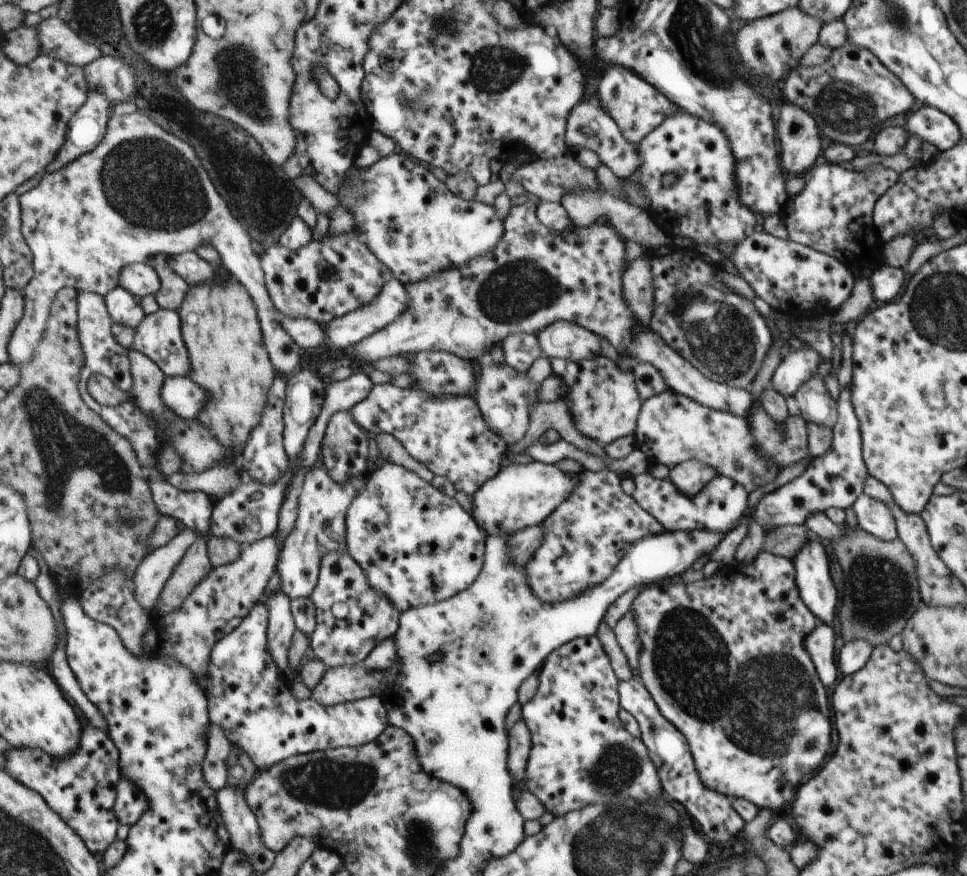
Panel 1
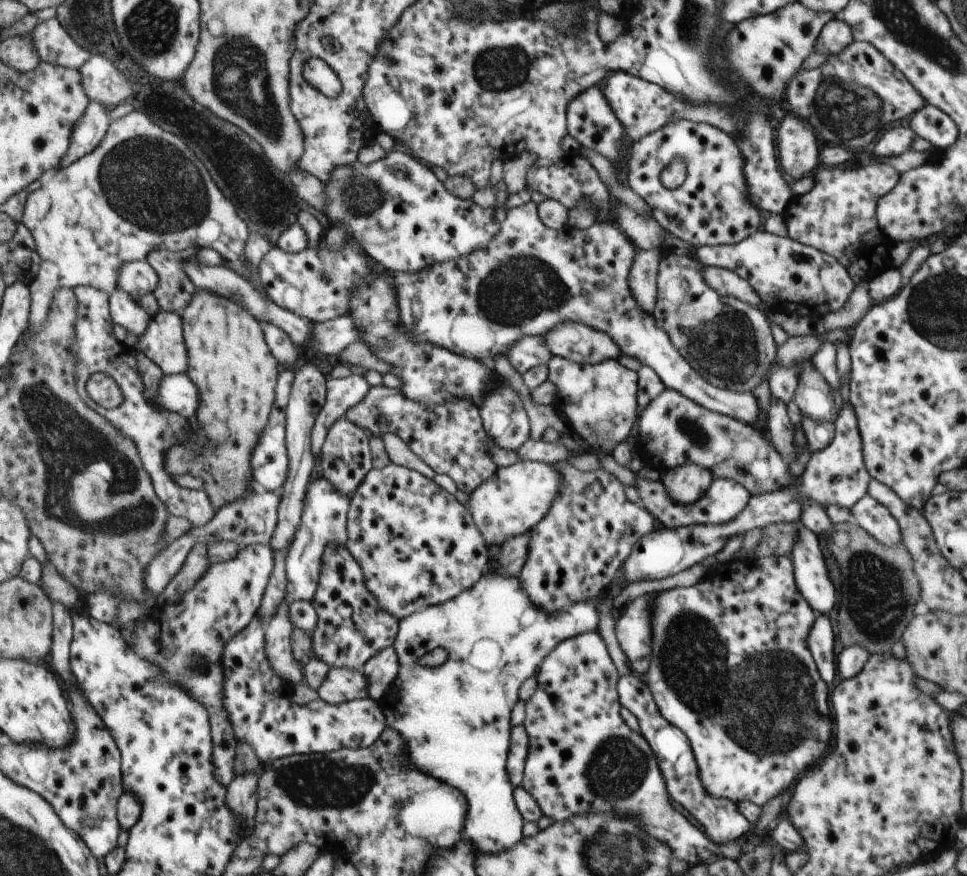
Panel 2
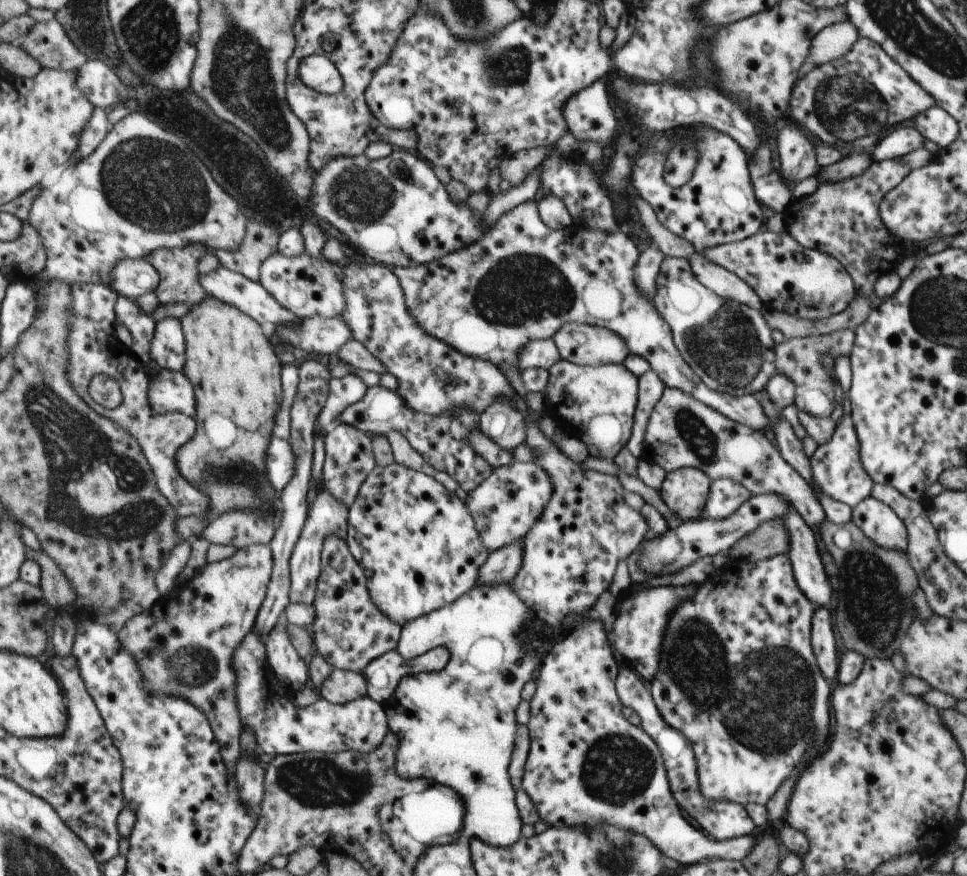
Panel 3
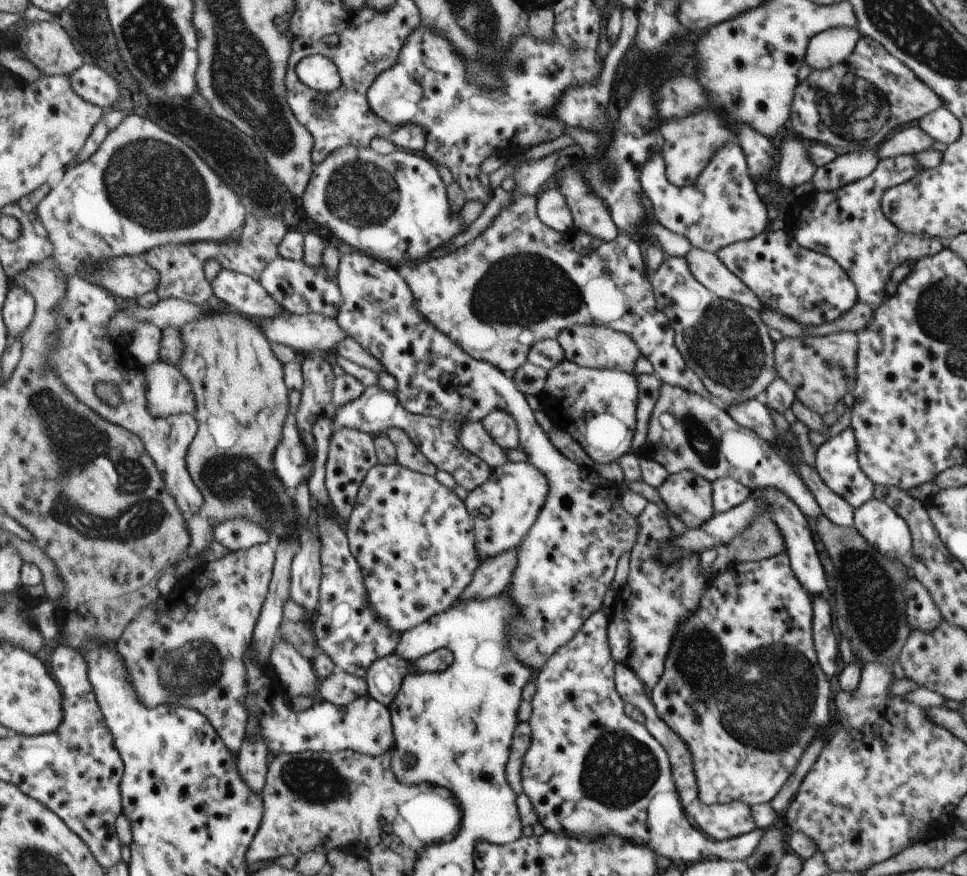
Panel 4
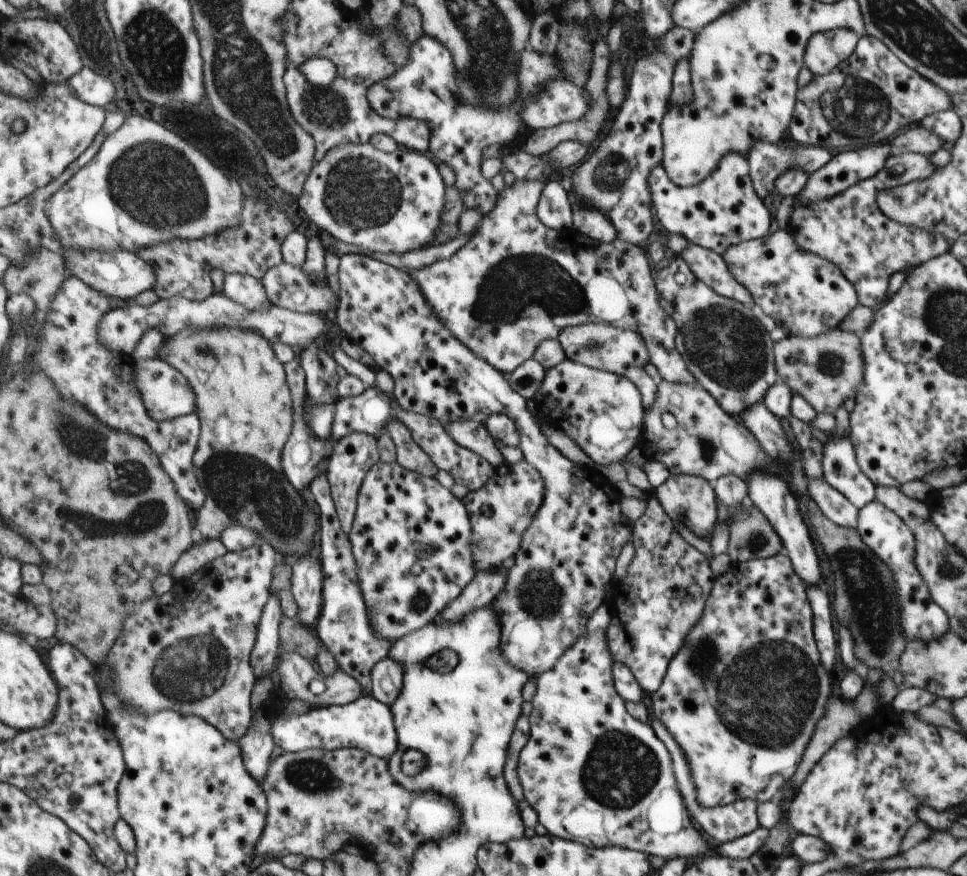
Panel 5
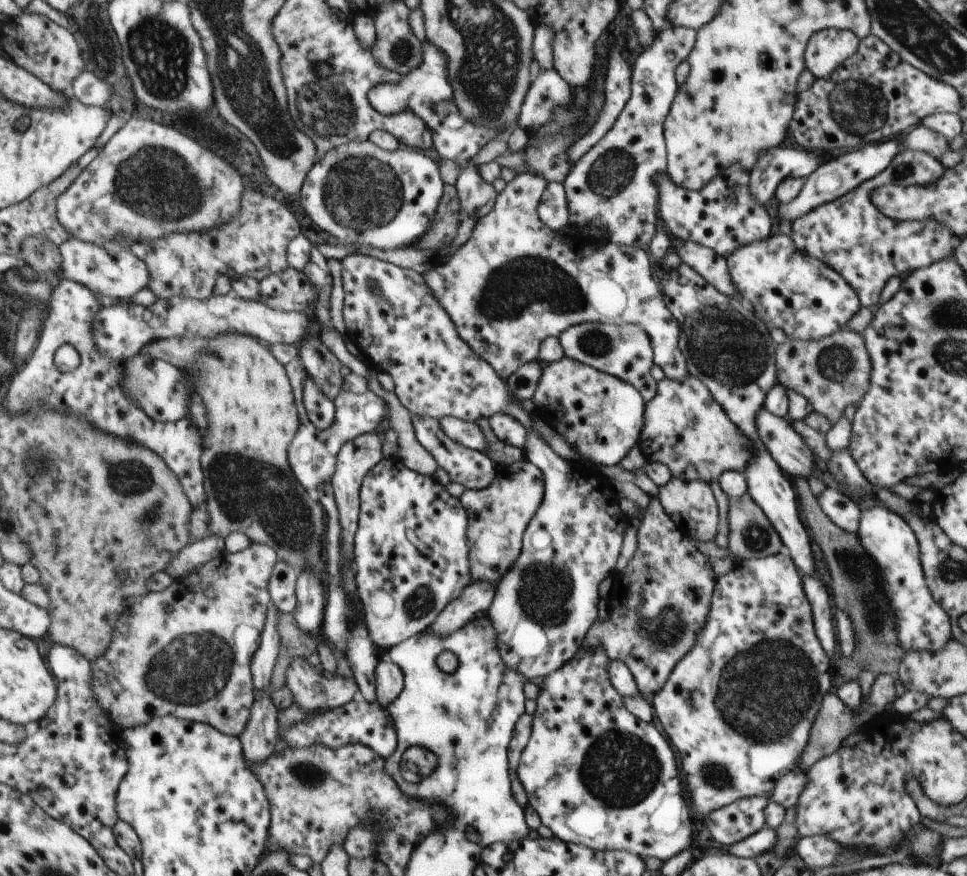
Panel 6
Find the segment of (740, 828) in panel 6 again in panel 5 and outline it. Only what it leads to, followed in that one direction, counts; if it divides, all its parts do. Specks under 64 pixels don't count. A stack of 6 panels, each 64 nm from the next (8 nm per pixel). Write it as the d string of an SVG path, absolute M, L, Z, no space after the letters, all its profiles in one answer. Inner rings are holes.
M652 717L650 721L654 721L653 729L657 730L658 738L665 742L673 759L673 770L676 772L677 785L680 787L682 794L685 795L686 806L689 806L690 812L694 815L694 820L706 831L708 836L712 836L714 840L720 843L730 842L747 834L753 833L760 827L759 802L754 799L738 799L737 801L728 803L727 805L706 808L700 806L697 801L696 787L692 782L690 769L687 763L687 756L683 748L674 740L671 732L668 732L656 718Z

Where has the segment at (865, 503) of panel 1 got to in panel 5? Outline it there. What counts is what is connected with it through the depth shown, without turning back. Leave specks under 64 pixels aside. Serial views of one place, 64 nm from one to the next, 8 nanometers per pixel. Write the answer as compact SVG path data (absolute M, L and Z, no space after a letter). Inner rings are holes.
M870 501L859 509L857 531L870 547L875 558L882 559L893 574L896 583L897 601L901 604L901 622L907 641L937 641L944 637L949 630L949 618L930 596L929 586L922 578L916 563L916 536L909 525L884 503Z

